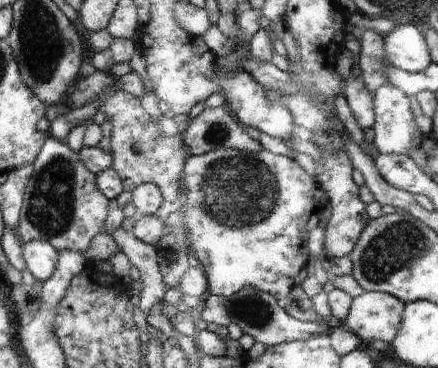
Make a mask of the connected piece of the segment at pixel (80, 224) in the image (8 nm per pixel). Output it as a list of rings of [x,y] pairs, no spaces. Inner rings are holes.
[[[50,136],[34,164],[17,233],[24,244],[46,240],[60,253],[72,250],[87,254],[94,240],[107,231],[111,209],[112,201],[99,188],[98,176],[87,168],[81,151],[73,151],[66,140]]]

